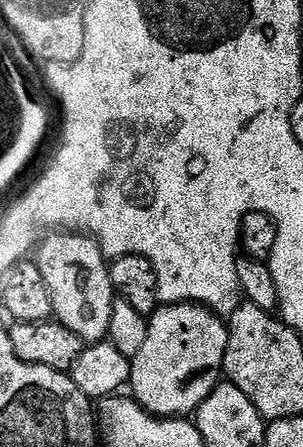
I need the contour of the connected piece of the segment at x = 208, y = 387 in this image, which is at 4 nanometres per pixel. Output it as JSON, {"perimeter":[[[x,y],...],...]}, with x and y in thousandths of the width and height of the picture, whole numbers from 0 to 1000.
{"perimeter":[[[558,678],[531,682],[502,698],[482,736],[482,765],[436,803],[429,884],[472,906],[498,928],[531,933],[620,933],[670,911],[700,888],[700,875],[733,855],[746,772],[752,770],[752,727],[729,707],[710,705],[663,678]]]}

